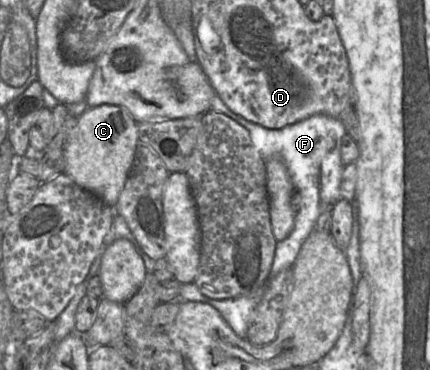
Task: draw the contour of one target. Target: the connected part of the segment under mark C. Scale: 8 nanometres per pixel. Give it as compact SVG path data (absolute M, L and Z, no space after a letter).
M111 104L88 107L78 117L73 138L63 147L64 173L111 208L118 201L140 142L137 124L124 107Z

